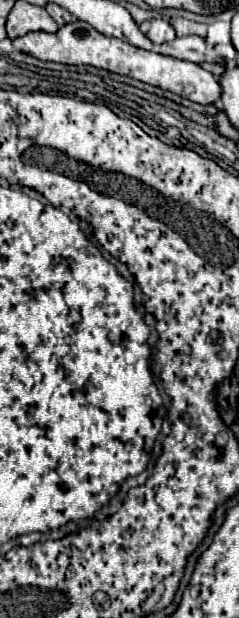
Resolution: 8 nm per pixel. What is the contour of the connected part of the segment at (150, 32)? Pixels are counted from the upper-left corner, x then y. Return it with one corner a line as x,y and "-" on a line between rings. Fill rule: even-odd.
150,19
140,25
142,33
154,43
170,43
176,39
176,31
168,19

